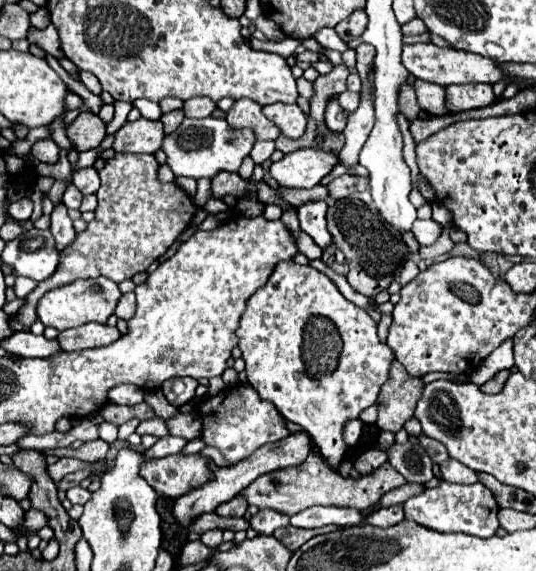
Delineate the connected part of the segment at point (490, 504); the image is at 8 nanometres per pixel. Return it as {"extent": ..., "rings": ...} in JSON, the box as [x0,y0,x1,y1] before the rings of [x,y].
{"extent":[403,482,499,538],"rings":[[[441,482],[437,488],[425,490],[419,496],[409,498],[403,504],[405,510],[405,518],[413,520],[425,528],[437,530],[437,532],[463,532],[463,534],[473,534],[479,538],[491,538],[495,536],[499,524],[497,512],[499,512],[499,504],[493,496],[493,492],[477,482],[471,486],[463,486],[463,484],[451,484],[451,482]]]}

